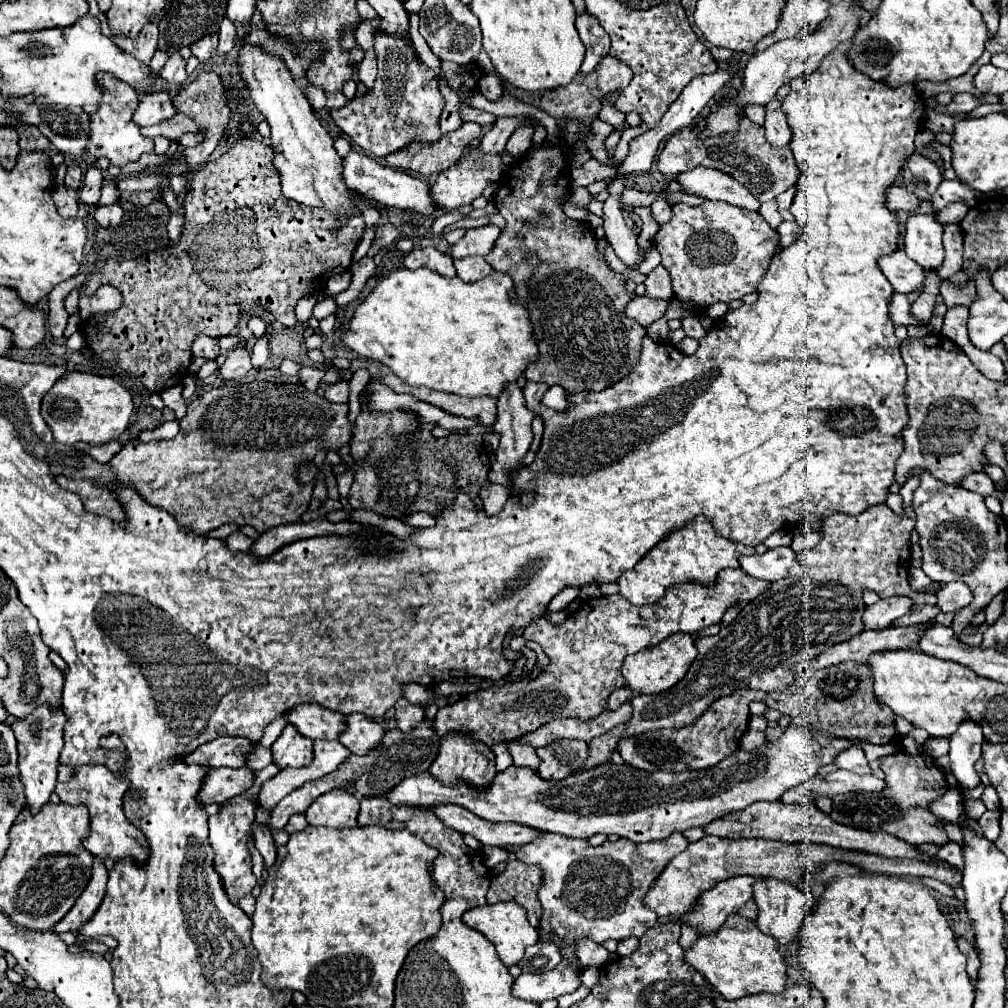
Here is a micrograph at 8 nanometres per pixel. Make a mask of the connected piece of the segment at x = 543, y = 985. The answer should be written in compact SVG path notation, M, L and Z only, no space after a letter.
M563 960L555 970L543 972L543 974L521 974L513 986L511 992L515 998L521 1000L533 1000L543 1002L551 998L559 998L561 994L575 992L579 988L579 972L581 964L573 962L571 966Z

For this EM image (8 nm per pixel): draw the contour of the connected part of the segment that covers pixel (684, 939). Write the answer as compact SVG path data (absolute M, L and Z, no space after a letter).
M683 922L683 928L681 928L681 942L679 942L679 944L687 950L687 948L693 946L695 940L697 940L697 932L691 930L691 926L687 926L687 924Z

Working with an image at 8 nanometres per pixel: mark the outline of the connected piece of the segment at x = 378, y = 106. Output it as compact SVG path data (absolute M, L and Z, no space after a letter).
M377 30L373 34L373 50L379 64L379 78L371 94L353 98L347 106L331 110L333 122L367 154L383 158L411 140L435 142L439 140L439 116L445 108L445 98L441 96L441 78L419 60L411 40Z

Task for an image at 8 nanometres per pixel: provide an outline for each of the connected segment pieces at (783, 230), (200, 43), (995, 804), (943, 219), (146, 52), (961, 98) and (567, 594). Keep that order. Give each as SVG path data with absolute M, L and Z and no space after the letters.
M793 220L793 222L781 222L781 226L777 228L777 232L779 232L779 242L781 242L781 246L785 248L785 246L789 246L791 242L795 242L797 238L799 238L799 232L801 232L801 228L799 228L799 224Z
M209 34L209 36L193 42L191 44L191 52L199 58L199 62L207 62L217 50L217 40L219 40L217 34Z
M991 785L985 787L985 792L983 792L981 800L983 800L983 804L985 804L986 808L989 808L989 810L999 808L999 797L995 788Z
M953 202L953 204L949 204L945 210L941 210L941 214L937 216L937 220L941 222L941 224L949 224L949 222L961 222L963 220L963 216L969 212L969 204L965 204L965 202Z
M147 24L139 32L137 38L111 34L111 40L115 40L115 44L119 44L119 48L135 54L139 60L143 60L143 64L149 64L155 48L157 48L157 24Z
M955 94L953 100L945 106L945 110L947 114L969 114L977 104L979 100L973 94Z
M565 586L551 602L549 602L549 608L551 612L557 612L557 610L563 610L567 604L571 604L577 596L579 596L579 586Z

